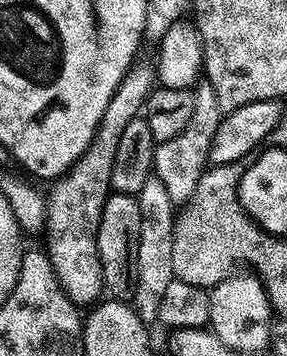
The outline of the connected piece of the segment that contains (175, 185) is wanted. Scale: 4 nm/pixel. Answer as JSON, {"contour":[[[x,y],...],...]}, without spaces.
{"contour":[[[199,82],[193,88],[193,93],[192,118],[188,120],[188,125],[184,125],[184,129],[180,129],[180,133],[176,133],[172,141],[164,141],[154,148],[153,172],[163,181],[170,197],[178,205],[186,203],[188,197],[192,197],[196,181],[200,181],[200,177],[206,172],[210,163],[212,141],[216,137],[216,129],[220,129],[224,114],[216,101],[216,89],[212,89],[210,83]]]}

